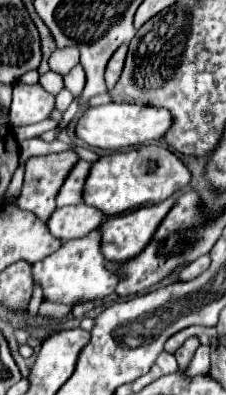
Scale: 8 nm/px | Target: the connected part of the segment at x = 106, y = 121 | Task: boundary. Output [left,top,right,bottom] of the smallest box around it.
[76,103,172,149]

